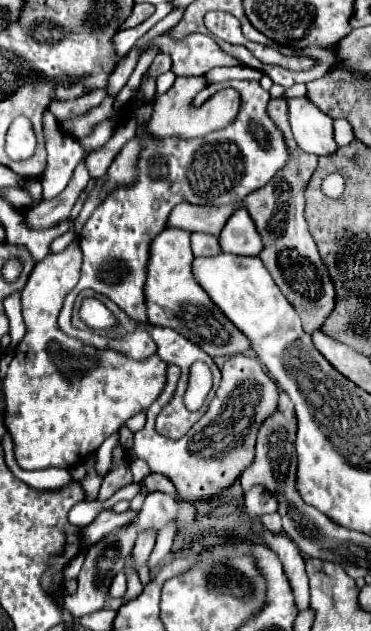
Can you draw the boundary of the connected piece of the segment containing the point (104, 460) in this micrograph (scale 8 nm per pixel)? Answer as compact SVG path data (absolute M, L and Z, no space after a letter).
M118 432L112 434L96 451L96 471L104 476L111 466L112 450L119 441Z

